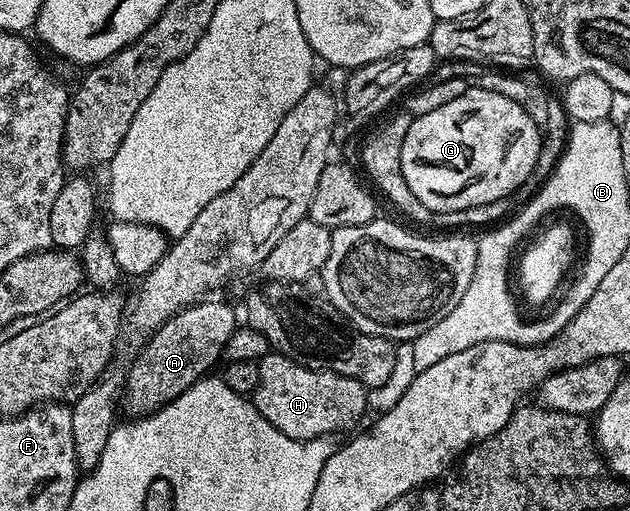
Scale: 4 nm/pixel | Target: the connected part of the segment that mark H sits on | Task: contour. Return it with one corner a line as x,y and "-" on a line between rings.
269,352
257,362
259,387
251,394
253,405
283,435
296,441
329,437
340,429
349,429
367,413
366,386
347,375
326,369
312,369
295,363
281,353

